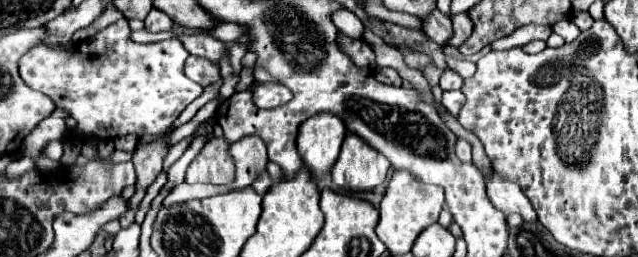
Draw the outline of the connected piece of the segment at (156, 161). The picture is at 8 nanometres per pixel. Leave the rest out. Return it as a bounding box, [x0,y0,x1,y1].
[121,137,169,227]

